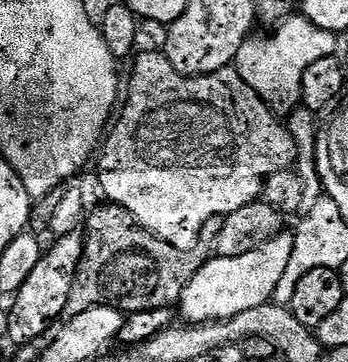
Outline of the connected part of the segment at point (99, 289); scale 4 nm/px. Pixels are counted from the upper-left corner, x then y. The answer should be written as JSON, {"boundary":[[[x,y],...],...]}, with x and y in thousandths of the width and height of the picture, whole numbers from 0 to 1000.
{"boundary":[[[299,564],[253,594],[239,624],[244,693],[193,829],[187,867],[198,878],[250,862],[267,845],[328,845],[362,870],[408,865],[417,856],[506,848],[520,809],[560,762],[572,738],[586,735],[595,702],[578,685],[517,691],[457,663],[417,635],[365,586],[365,575]]]}

